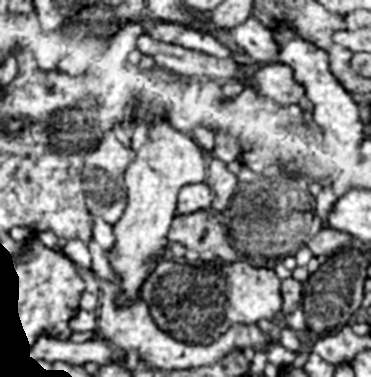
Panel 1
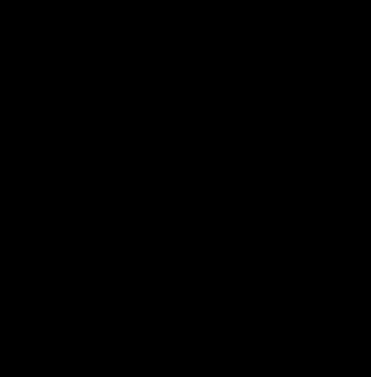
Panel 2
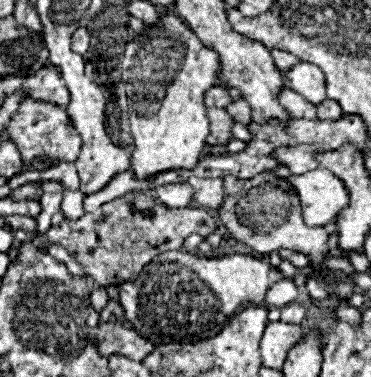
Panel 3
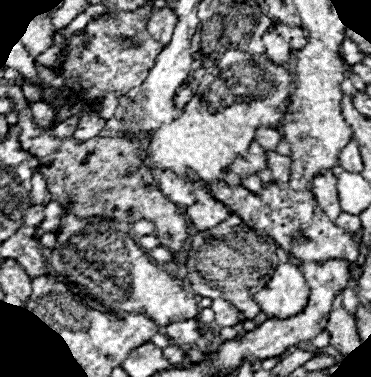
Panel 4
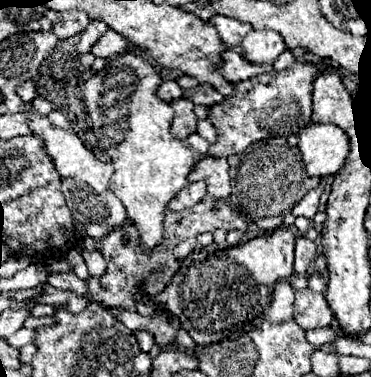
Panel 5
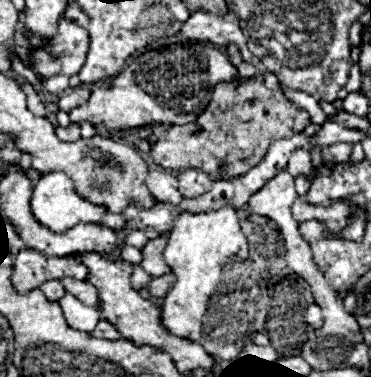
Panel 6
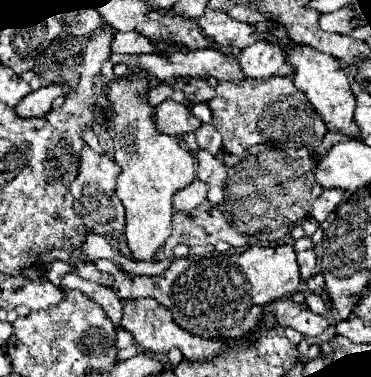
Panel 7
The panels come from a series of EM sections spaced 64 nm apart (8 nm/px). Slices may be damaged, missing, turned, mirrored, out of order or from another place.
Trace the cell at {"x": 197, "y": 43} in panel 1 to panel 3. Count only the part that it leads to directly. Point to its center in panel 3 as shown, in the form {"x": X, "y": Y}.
{"x": 142, "y": 10}

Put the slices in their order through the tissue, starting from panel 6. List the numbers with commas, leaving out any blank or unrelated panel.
6, 3, 4, 5, 7, 1

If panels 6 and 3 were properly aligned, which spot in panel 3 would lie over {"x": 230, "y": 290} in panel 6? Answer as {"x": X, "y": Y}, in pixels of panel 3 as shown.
{"x": 156, "y": 78}

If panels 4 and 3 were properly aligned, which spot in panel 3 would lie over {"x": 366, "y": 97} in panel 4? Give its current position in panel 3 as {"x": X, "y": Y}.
{"x": 247, "y": 1}

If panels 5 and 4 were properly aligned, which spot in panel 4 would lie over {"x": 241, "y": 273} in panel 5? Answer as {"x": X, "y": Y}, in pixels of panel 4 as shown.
{"x": 127, "y": 277}

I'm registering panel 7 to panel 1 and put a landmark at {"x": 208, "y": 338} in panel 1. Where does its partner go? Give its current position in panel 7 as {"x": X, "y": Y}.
{"x": 241, "y": 326}

